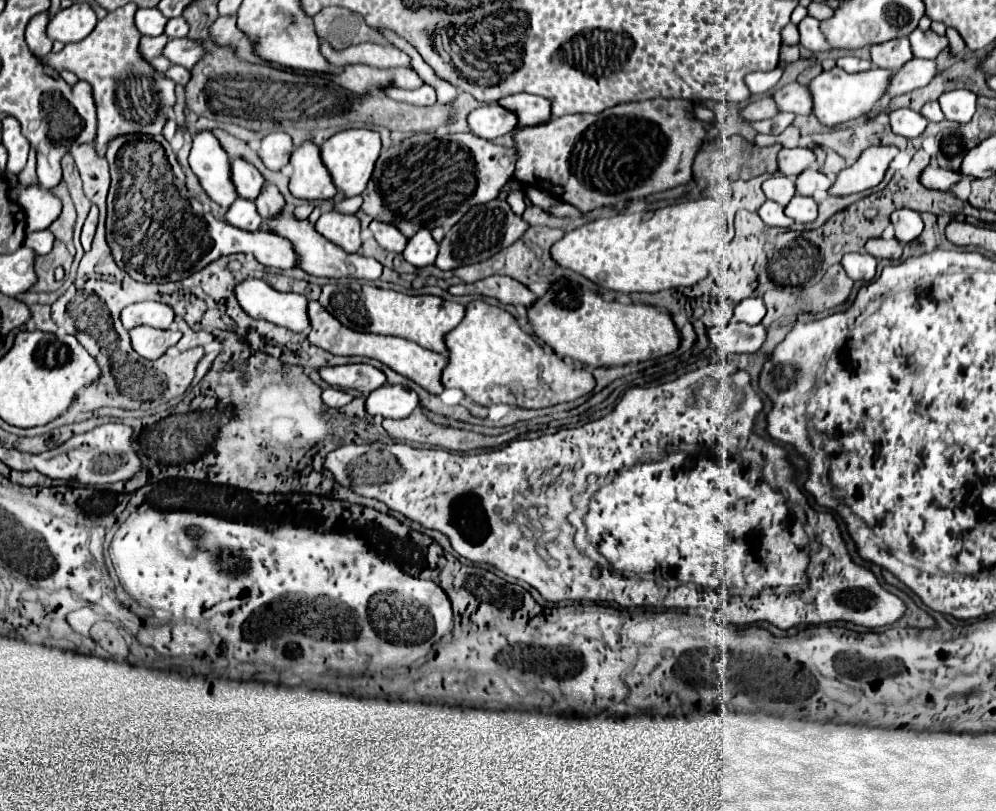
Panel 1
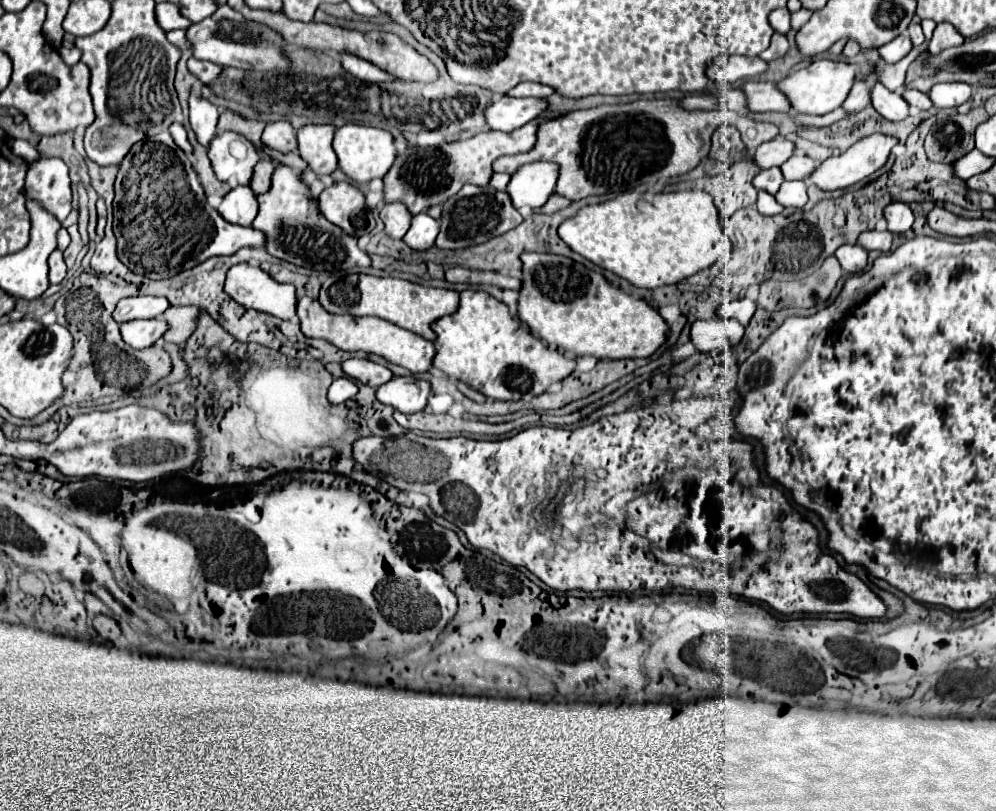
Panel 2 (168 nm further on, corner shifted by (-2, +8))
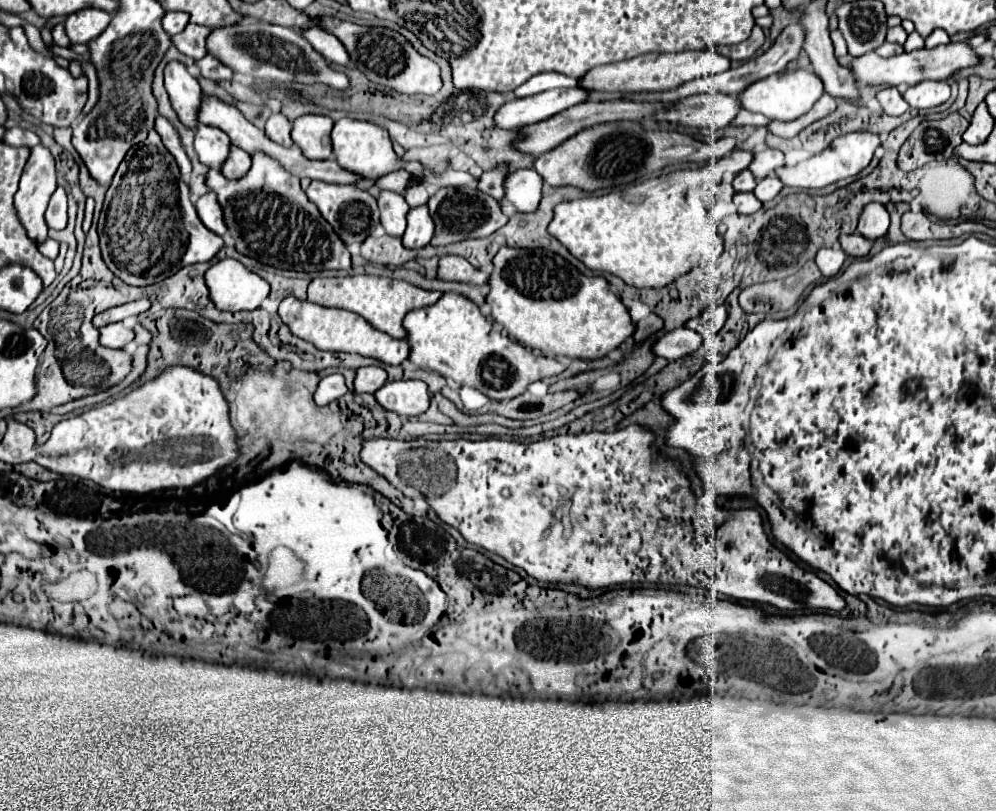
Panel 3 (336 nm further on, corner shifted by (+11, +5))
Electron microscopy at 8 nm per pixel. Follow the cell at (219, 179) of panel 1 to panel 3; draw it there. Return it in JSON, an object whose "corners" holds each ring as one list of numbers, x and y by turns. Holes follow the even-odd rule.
{"corners":[[173,61,165,67,165,89,173,109,179,115,179,121,187,129,197,129,203,93,197,79,187,73,185,65]]}

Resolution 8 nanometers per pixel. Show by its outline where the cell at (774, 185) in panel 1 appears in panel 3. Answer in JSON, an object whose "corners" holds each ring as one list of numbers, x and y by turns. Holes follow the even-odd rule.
{"corners":[[749,169,741,171,741,173,735,177,735,181,733,181,735,191,741,191,741,193,749,193,749,191,753,191,755,185,757,185,757,179,753,177,753,173,751,173]]}

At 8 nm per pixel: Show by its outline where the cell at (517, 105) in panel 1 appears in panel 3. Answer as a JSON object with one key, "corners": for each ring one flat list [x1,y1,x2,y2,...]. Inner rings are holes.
{"corners":[[539,73,531,77,527,83,523,83,521,87,517,87,513,91,513,97,529,97,559,87,577,87,577,81,571,81,571,77,563,77,561,73]]}

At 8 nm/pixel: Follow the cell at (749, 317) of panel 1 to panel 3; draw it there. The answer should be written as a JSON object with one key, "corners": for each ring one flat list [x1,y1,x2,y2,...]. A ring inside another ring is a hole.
{"corners":[[709,305,699,317,687,321,685,327,701,333,701,335,717,335,725,321,727,321,729,313,727,313,727,307,725,305]]}

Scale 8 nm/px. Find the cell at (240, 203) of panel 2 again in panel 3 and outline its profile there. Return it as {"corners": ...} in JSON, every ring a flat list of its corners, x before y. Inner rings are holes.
{"corners":[[205,193,203,197,199,197,197,203,195,203,195,209,197,209,197,215,199,215,199,219,203,221,203,225,207,229,211,229,217,235,225,235,227,233,223,209,221,209,215,193]]}

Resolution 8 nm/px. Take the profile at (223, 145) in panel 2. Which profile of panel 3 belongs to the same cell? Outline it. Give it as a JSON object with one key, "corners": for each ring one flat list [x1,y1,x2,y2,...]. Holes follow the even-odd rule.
{"corners":[[199,125,195,133,195,151,199,155,201,165,209,169,221,169,229,157,231,141,229,137,215,127]]}

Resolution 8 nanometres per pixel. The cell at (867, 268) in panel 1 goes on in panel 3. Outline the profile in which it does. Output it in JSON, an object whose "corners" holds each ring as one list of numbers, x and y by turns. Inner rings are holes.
{"corners":[[839,247,819,249,819,253,817,253,817,257,815,257,817,267,821,269,821,273,823,273,825,277,835,277,835,275,841,271,845,259,847,259,847,255,845,255,843,249,839,249]]}

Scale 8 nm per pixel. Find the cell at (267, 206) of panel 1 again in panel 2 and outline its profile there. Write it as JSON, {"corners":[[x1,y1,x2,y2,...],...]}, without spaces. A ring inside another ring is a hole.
{"corners":[[260,160,260,164,256,164,254,168,254,174,252,174,252,182,250,182,250,188,256,192,256,194,262,194,270,188,270,178,272,178,272,172,274,172,274,164,270,160]]}

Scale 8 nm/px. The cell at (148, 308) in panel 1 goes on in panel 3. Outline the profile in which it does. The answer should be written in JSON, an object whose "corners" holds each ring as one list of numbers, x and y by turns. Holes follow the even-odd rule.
{"corners":[[139,299,139,301,131,301,131,303,125,303,125,305,119,305,119,307,111,307,99,315,93,317,93,325,97,329,109,325,109,323,115,323,115,321,123,321,127,317,133,317,133,315,139,315,139,313,145,313,147,309,151,307,151,301,149,299]]}

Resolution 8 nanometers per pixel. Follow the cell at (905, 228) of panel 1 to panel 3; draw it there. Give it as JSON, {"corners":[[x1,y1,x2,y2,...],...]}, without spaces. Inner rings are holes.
{"corners":[[869,203,863,209,863,215,859,217,859,227,857,233,863,237,869,237,871,241,885,237,889,229,889,213,881,203]]}

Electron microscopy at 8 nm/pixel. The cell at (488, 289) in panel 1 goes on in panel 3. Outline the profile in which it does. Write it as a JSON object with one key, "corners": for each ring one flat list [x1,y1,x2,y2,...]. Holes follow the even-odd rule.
{"corners":[[447,255,447,257,441,257,441,261,439,261,437,279,479,285,479,271,475,267,467,265,467,261,463,261,461,257]]}

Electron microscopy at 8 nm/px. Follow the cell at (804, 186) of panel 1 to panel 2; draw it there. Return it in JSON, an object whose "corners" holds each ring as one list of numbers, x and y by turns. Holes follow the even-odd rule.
{"corners":[[792,156,784,166,780,166,784,180,804,180,814,168,816,164,808,156]]}

